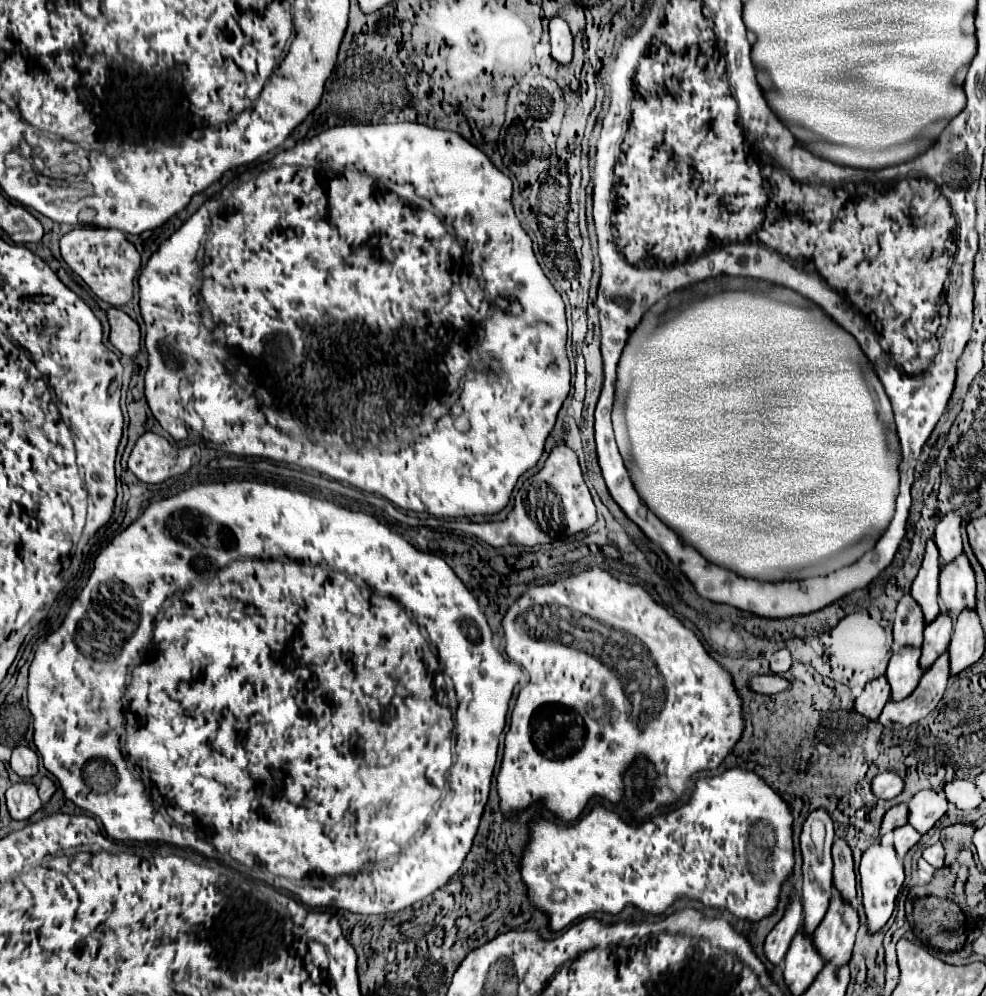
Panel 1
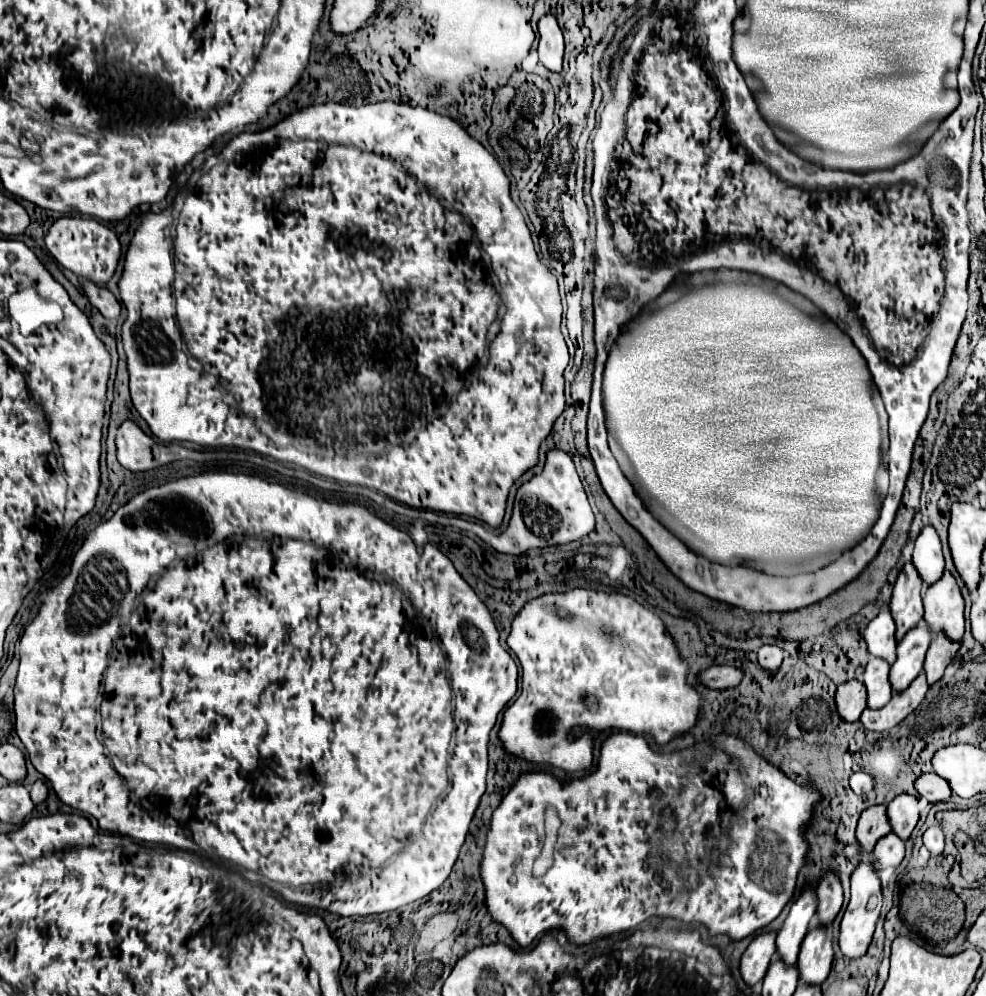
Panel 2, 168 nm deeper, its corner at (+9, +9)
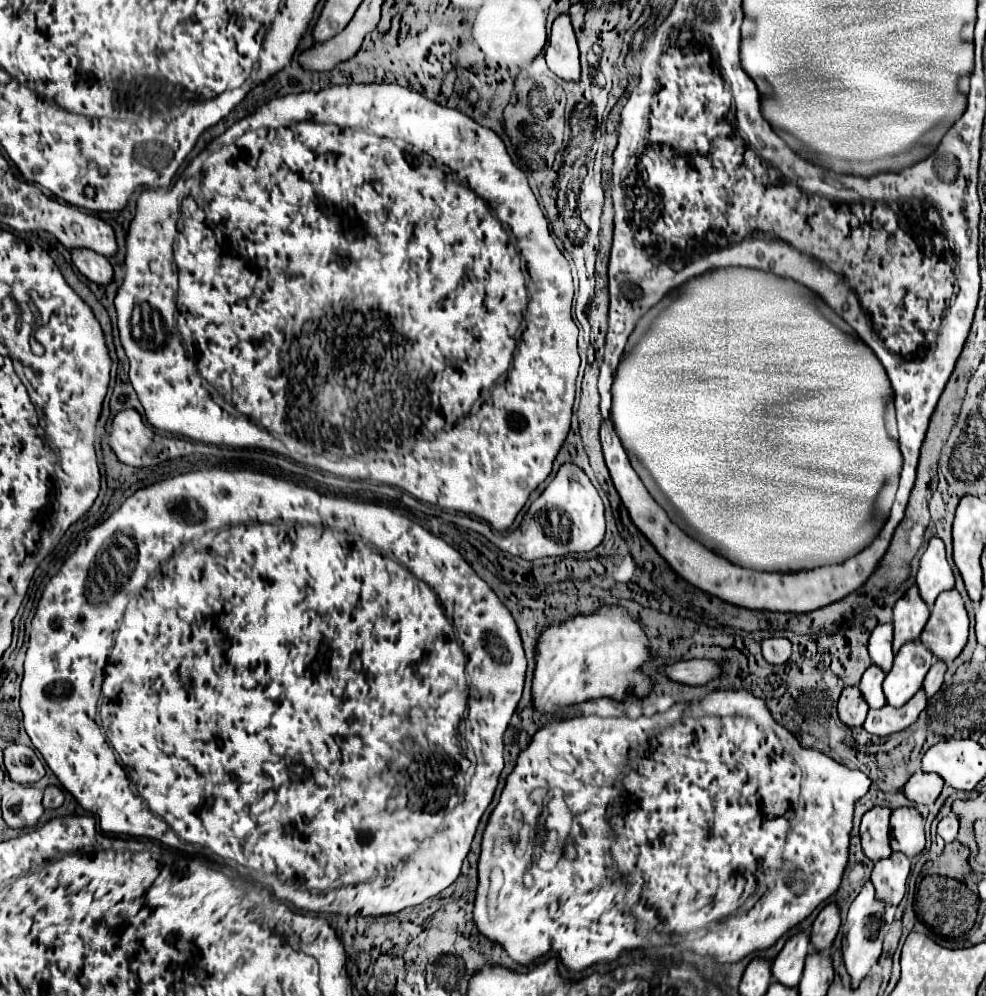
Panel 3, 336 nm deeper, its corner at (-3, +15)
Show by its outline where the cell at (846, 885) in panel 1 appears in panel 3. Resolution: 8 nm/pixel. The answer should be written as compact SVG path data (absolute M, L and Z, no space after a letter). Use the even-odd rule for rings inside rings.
M831 903L827 905L819 915L817 919L813 921L813 927L811 927L811 945L817 953L823 953L831 947L837 931L839 931L839 925L841 925L841 919L839 919L839 909Z

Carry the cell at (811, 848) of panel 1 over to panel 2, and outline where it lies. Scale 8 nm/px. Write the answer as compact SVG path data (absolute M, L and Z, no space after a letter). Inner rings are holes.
M807 881L801 895L791 905L791 911L789 911L781 931L777 933L777 953L787 965L793 965L797 961L799 945L801 945L815 915L817 915L815 885Z

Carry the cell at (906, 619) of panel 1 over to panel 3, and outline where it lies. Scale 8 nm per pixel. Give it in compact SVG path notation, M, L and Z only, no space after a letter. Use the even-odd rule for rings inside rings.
M879 625L873 629L869 637L869 657L873 665L877 665L881 671L889 673L893 665L893 625Z

